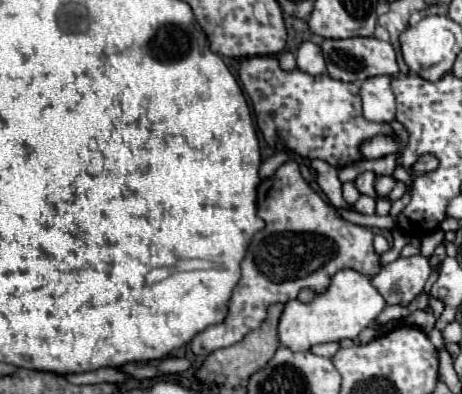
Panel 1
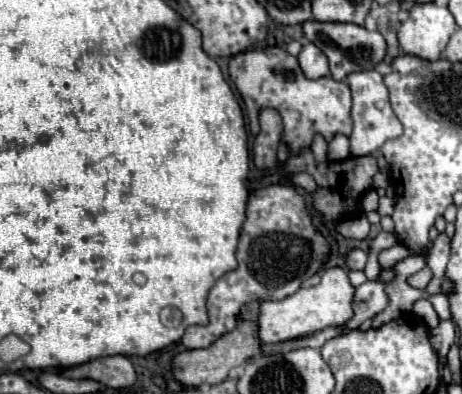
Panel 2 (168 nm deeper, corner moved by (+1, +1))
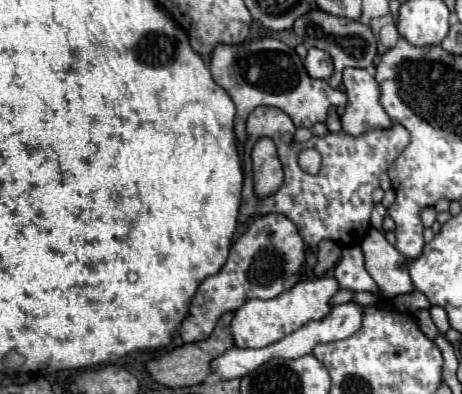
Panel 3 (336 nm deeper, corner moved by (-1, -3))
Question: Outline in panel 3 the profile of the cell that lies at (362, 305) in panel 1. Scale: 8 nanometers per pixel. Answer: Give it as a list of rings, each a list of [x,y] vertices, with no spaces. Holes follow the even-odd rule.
[[[318,277],[296,283],[292,289],[284,291],[282,295],[262,301],[262,299],[250,299],[242,307],[234,311],[234,319],[230,323],[234,347],[246,349],[246,347],[266,347],[270,343],[276,343],[284,339],[286,335],[294,333],[302,325],[306,325],[312,319],[322,319],[330,311],[330,297],[338,291],[338,281],[334,277]]]

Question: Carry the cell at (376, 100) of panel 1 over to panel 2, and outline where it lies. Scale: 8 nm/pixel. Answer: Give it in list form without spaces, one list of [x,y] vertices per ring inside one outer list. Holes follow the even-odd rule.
[[[372,69],[348,75],[348,85],[352,91],[352,119],[354,119],[354,129],[350,135],[350,155],[352,157],[376,155],[376,151],[380,151],[386,141],[400,137],[404,133],[404,127],[390,107],[388,87],[384,85],[384,77],[378,71]]]

